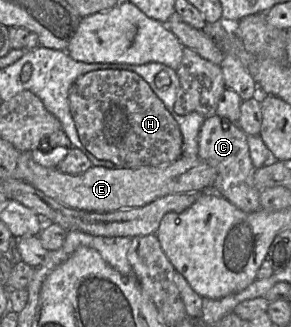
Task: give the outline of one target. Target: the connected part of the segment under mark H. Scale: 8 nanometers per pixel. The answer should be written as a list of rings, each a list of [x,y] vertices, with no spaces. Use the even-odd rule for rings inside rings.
[[[95,70],[78,77],[69,89],[69,107],[74,120],[76,130],[81,143],[97,159],[111,161],[115,167],[119,168],[140,168],[145,166],[157,166],[166,163],[172,163],[182,156],[183,138],[179,125],[167,110],[164,103],[152,91],[149,84],[137,73],[130,70]]]

